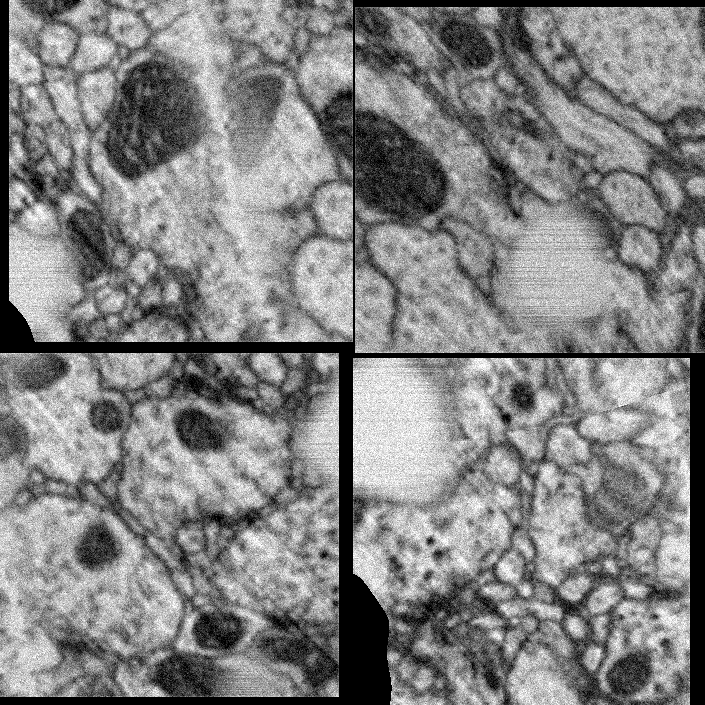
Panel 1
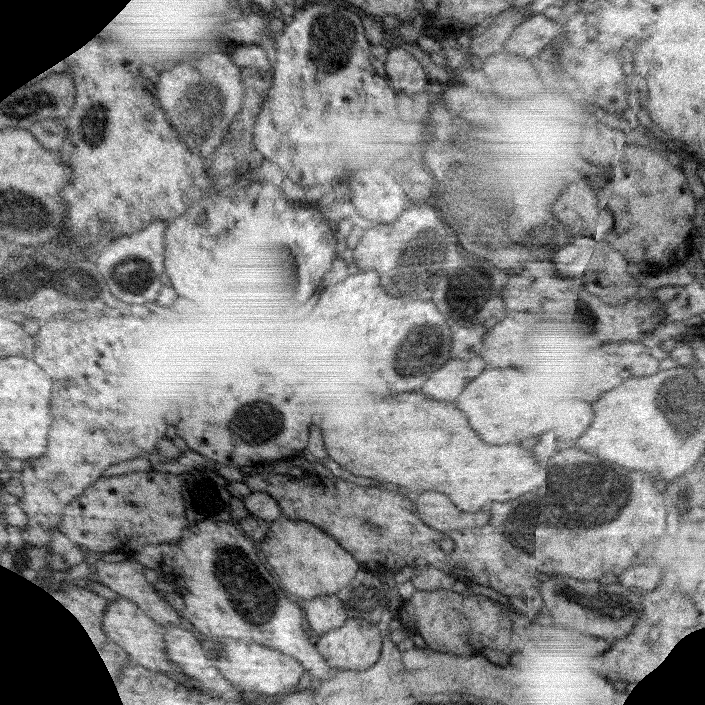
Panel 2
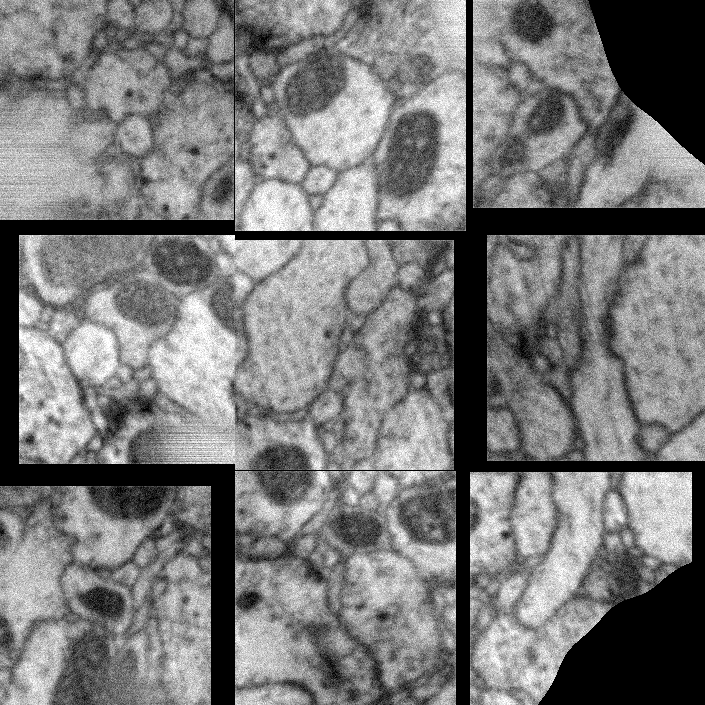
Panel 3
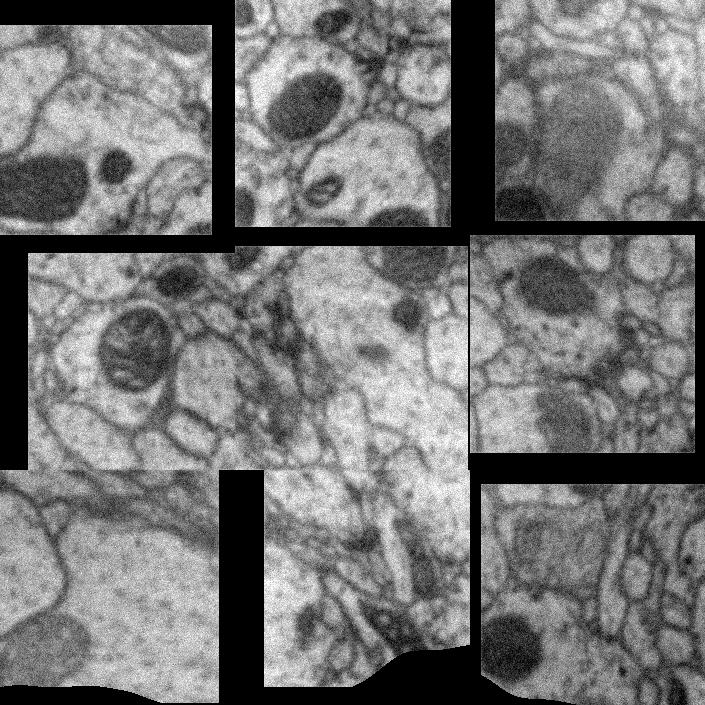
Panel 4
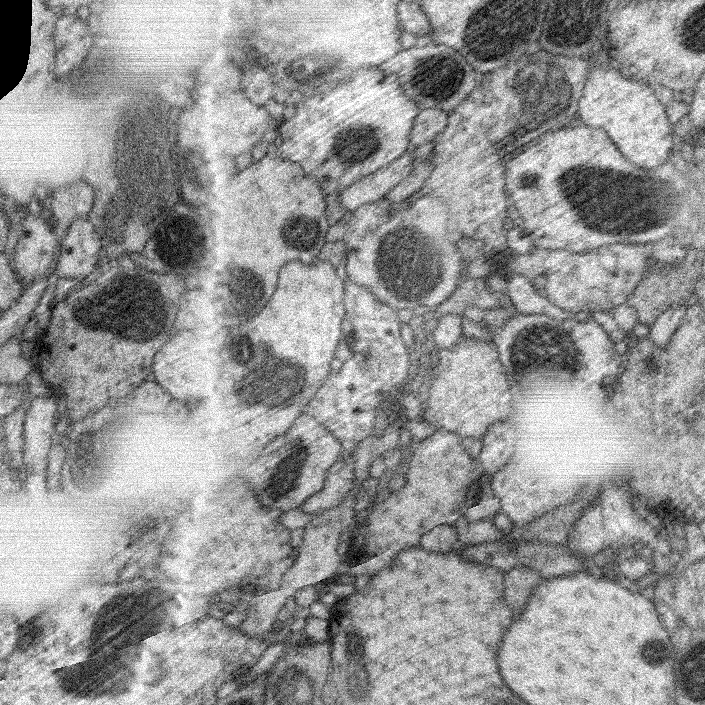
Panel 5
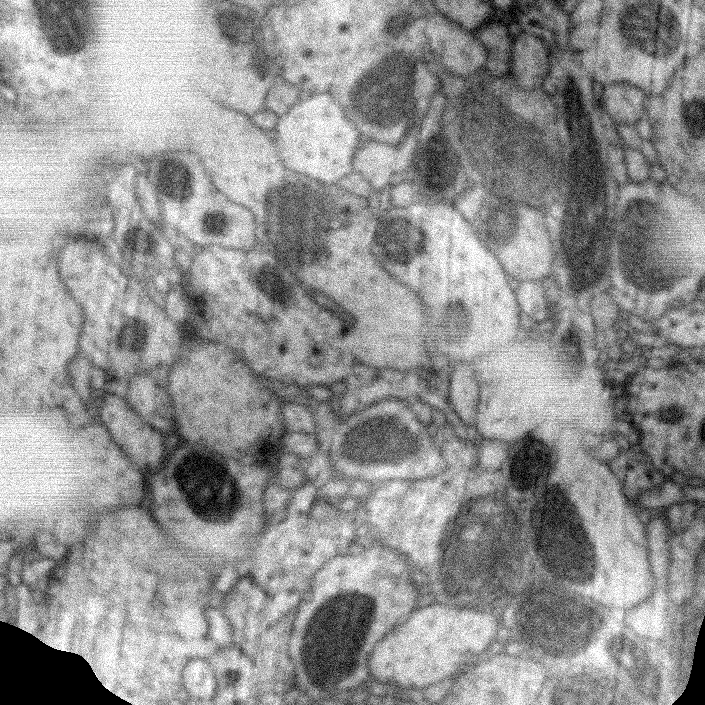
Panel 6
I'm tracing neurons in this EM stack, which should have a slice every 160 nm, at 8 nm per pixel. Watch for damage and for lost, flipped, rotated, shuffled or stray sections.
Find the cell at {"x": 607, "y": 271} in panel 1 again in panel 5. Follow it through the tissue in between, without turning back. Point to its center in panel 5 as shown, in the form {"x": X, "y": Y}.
{"x": 473, "y": 389}

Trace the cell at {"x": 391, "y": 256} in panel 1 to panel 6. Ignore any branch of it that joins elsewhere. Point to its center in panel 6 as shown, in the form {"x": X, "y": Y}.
{"x": 322, "y": 231}

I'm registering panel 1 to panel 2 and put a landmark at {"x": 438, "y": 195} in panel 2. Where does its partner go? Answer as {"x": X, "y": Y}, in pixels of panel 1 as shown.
{"x": 624, "y": 529}

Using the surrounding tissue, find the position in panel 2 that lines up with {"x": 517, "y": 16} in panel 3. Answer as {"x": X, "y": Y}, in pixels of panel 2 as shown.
{"x": 703, "y": 569}

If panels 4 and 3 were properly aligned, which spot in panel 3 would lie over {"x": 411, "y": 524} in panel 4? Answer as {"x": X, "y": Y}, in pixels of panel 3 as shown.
{"x": 497, "y": 150}

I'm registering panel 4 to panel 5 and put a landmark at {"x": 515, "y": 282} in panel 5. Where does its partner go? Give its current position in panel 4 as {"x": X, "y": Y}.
{"x": 171, "y": 265}

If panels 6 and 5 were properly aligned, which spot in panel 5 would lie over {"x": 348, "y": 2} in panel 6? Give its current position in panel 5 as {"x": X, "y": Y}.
{"x": 52, "y": 360}

